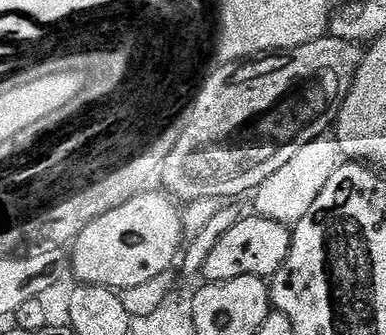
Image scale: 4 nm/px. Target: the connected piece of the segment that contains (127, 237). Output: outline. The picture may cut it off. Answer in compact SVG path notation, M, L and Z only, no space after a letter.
M154 192L134 194L128 203L108 211L108 215L100 215L100 219L92 219L92 223L80 231L72 243L74 254L68 257L68 265L74 268L81 284L106 285L121 291L148 283L148 279L156 279L160 271L175 264L184 245L179 206L165 192Z

